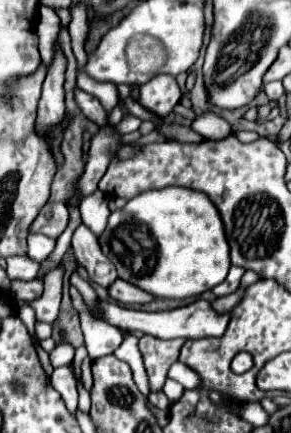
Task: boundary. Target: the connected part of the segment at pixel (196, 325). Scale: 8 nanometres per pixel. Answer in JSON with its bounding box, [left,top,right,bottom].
[101,300,231,340]

